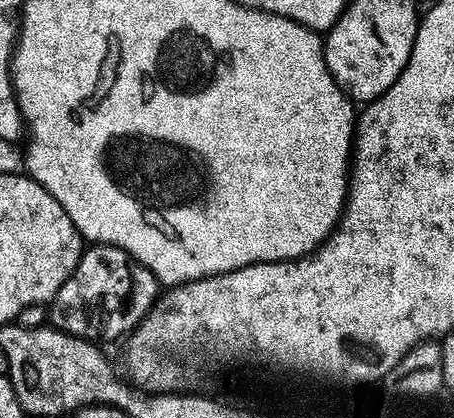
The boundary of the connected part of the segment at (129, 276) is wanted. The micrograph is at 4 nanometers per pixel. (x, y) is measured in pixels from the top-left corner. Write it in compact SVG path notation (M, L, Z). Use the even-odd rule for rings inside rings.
M103 245L89 246L81 255L75 273L50 301L51 326L67 335L93 341L127 336L148 314L154 302L154 295L146 287L146 281L150 280L151 272L122 249Z

